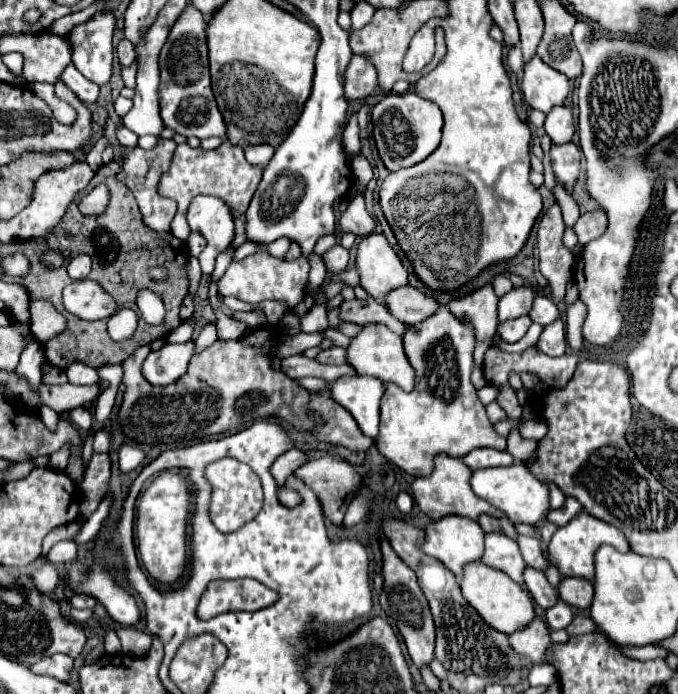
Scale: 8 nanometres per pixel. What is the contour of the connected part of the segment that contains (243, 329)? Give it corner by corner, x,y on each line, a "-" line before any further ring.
220,307
213,308
213,312
217,318
216,328
219,338
224,340
239,339
250,332
249,327
244,322
231,320
222,312

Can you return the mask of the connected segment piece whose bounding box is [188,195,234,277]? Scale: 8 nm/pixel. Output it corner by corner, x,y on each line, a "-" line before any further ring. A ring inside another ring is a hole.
194,197
188,207
188,225
206,237
208,245
198,255
204,275
212,275
214,261
234,239
234,219
226,203
218,197

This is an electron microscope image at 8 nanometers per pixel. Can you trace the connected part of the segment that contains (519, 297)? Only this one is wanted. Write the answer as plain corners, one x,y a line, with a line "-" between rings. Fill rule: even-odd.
522,285
522,287
514,287
510,293
500,297
500,303
498,303
498,317
500,317
500,321
528,315
536,295
538,293
534,289

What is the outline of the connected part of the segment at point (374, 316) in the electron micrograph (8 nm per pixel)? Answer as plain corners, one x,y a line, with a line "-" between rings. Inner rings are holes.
368,297
366,301
360,301
360,299
344,301
340,305
340,317
342,317
342,321
356,323
356,325
382,323
396,335
404,335
410,327
408,323
396,319
384,301
376,301
374,297

